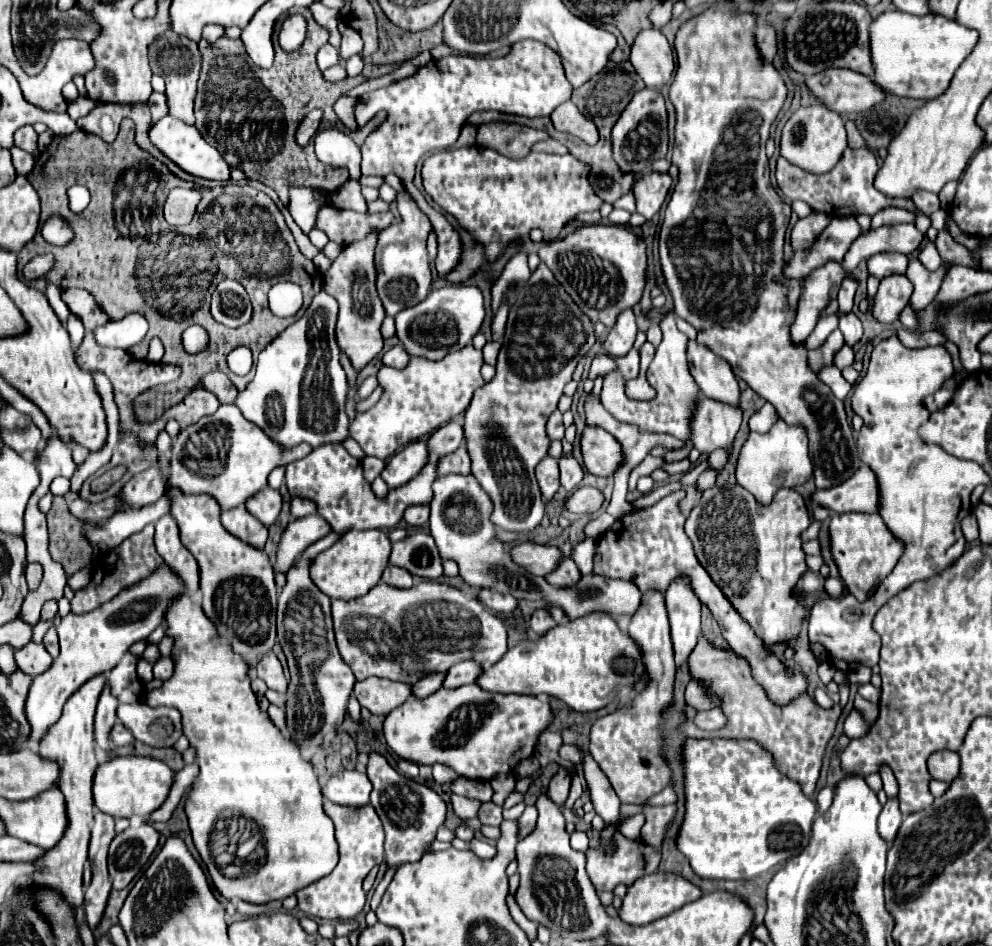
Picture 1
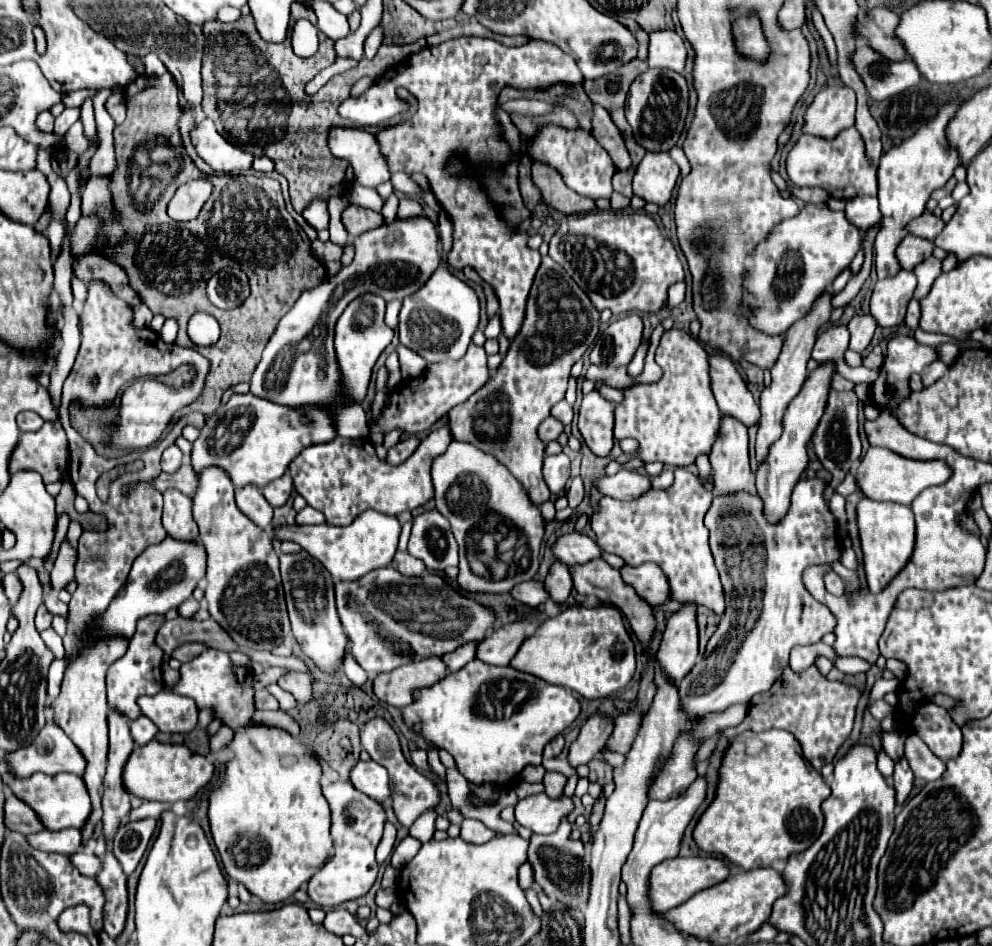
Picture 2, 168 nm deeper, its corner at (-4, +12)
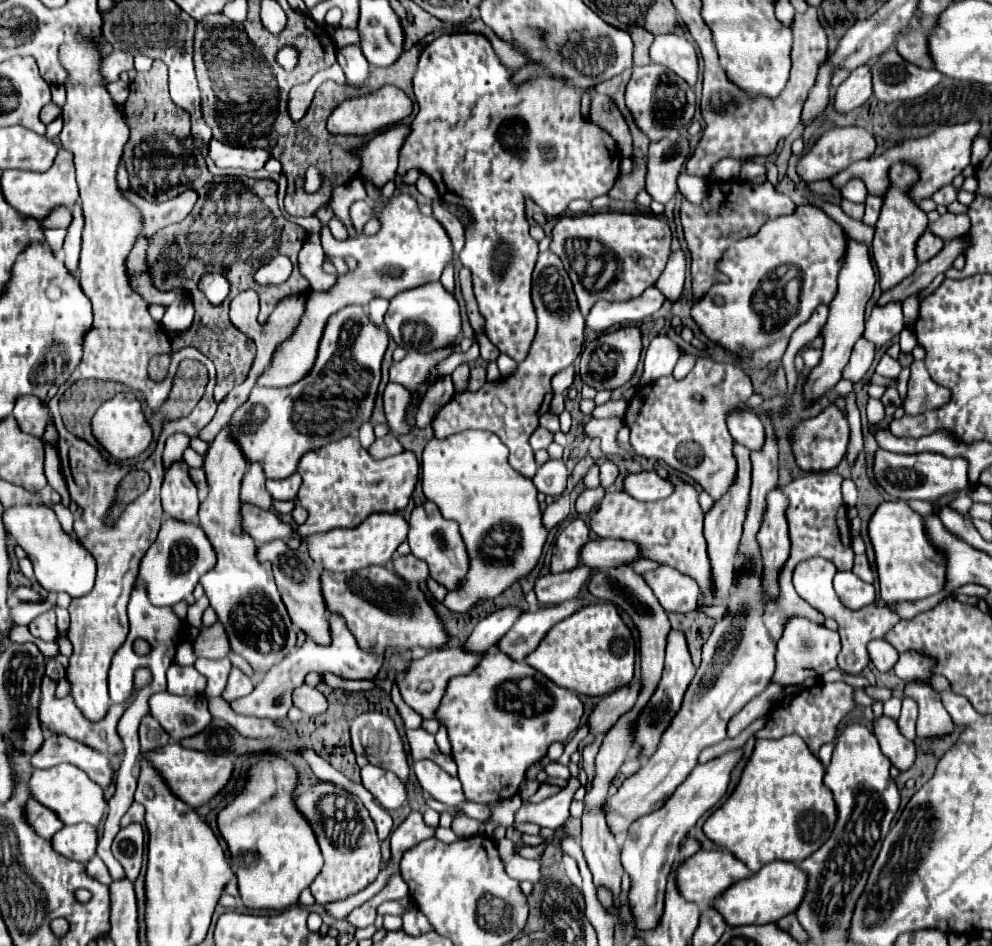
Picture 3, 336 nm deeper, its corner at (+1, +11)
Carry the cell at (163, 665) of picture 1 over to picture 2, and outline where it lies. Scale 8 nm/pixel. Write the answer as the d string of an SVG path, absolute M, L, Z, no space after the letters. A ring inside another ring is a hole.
M182 644L172 652L172 658L180 660L180 662L188 662L192 658L196 658L206 646L204 644Z

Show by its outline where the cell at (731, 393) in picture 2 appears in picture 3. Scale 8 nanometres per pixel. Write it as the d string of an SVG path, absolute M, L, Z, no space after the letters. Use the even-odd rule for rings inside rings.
M737 409L735 413L731 413L731 421L727 421L731 435L735 437L735 441L751 451L759 451L765 445L765 427L761 423L761 419L747 411L747 409Z

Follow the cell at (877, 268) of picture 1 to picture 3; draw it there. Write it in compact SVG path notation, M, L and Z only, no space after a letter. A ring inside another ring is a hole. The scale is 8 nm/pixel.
M925 231L923 237L917 243L917 257L919 257L919 261L933 259L943 249L943 245L945 245L945 241L939 235L935 235L933 231Z

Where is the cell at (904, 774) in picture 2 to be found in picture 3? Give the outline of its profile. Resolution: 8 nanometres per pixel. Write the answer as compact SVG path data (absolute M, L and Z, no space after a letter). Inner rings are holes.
M881 715L879 719L873 721L873 733L879 739L881 751L891 759L891 763L901 769L907 771L913 761L915 761L915 743L905 739L899 731L899 725L895 719Z

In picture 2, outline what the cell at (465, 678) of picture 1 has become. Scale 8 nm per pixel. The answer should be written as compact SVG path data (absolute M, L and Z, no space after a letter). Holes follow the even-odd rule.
M528 620L502 626L476 646L476 658L484 660L486 664L506 666L516 654L516 650L520 648L522 640L532 634L532 630L534 630L534 624Z

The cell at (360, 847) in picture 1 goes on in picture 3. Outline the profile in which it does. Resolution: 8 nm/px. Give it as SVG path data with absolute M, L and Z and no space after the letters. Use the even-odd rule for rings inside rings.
M317 783L309 791L297 791L295 793L295 807L305 815L309 821L317 843L321 847L325 865L321 873L315 877L311 883L311 893L317 899L319 905L331 903L345 899L361 889L365 889L369 883L373 883L381 871L381 843L373 825L373 819L369 817L367 809L361 803L355 803L357 807L347 813L347 803L345 803L345 813L339 809L335 803L329 805L331 811L327 811L327 795L337 795L337 797L347 797L347 791L339 789L333 783Z

